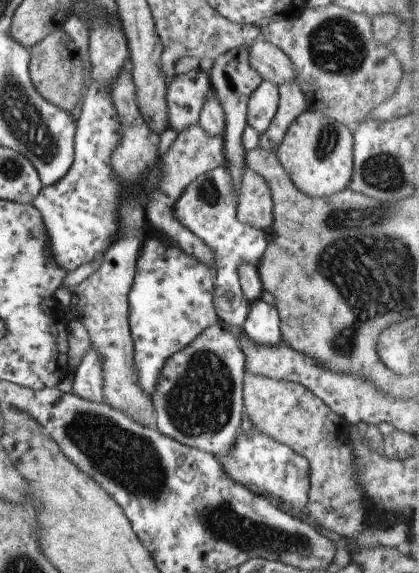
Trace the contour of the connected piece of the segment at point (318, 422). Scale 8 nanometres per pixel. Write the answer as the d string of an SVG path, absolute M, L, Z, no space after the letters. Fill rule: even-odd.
M250 372L243 377L243 406L261 434L290 446L309 461L311 488L307 511L312 519L345 539L370 530L363 495L355 478L357 457L349 444L352 425L301 383L273 380Z

